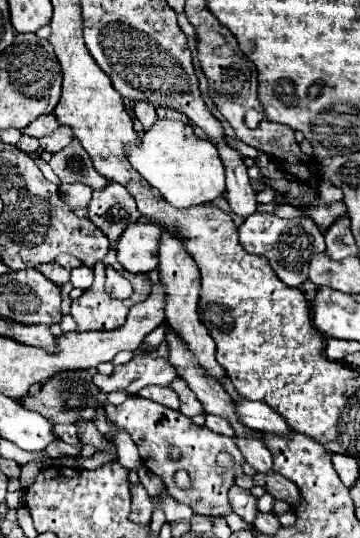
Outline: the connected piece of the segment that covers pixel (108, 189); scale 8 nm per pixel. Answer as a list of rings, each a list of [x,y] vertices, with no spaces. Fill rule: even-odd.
[[[108,183],[104,189],[94,191],[92,201],[88,203],[90,221],[116,243],[122,231],[140,219],[134,197],[126,193],[126,189],[118,183]]]

